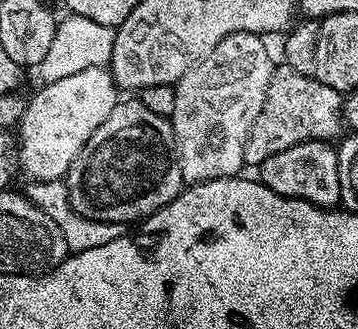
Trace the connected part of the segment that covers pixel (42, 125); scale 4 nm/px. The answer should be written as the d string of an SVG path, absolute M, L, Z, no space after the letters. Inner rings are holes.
M104 66L84 68L84 72L76 72L76 76L64 76L55 82L39 85L39 90L29 95L26 111L16 127L16 145L18 148L18 164L21 173L35 182L56 182L65 179L70 171L72 160L88 144L92 132L112 116L112 108L120 101L120 91L109 69Z

